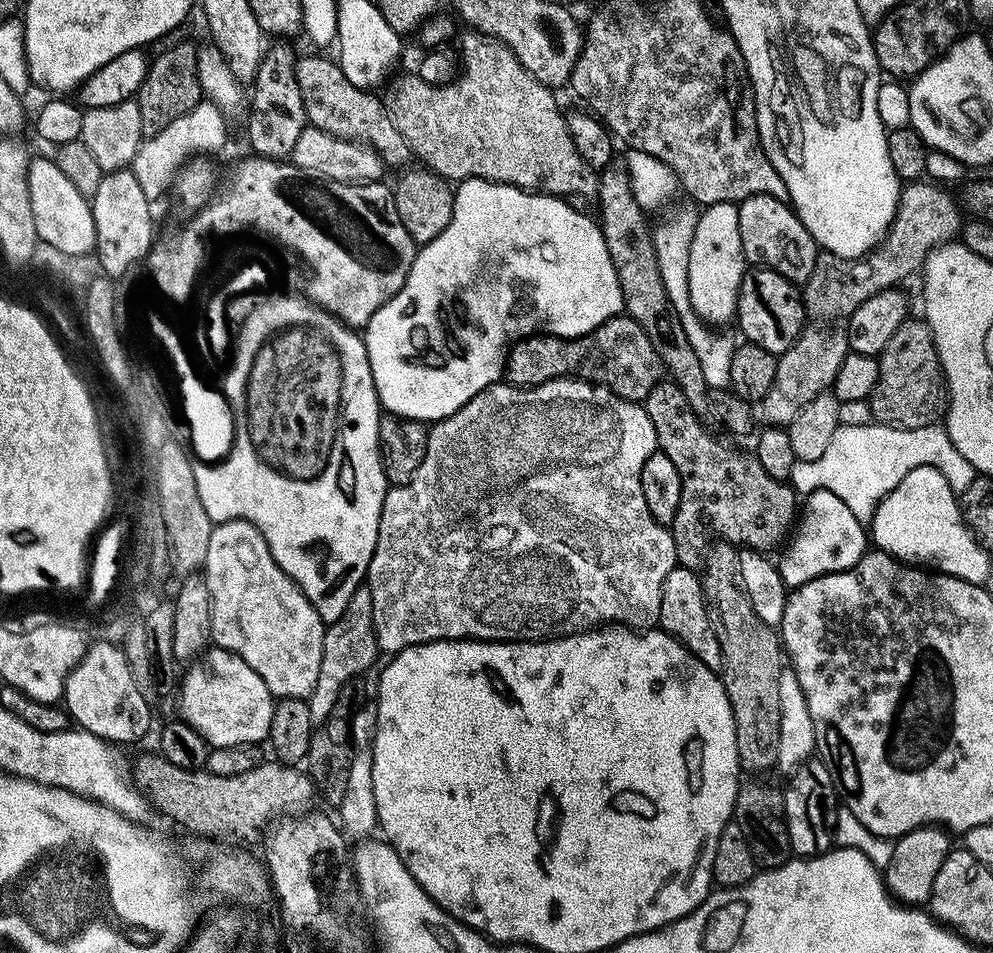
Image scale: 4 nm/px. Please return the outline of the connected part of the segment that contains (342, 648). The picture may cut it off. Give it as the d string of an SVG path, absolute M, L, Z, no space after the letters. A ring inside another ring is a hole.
M366 586L358 587L350 598L342 618L331 621L324 629L322 642L322 666L318 670L318 682L308 697L310 716L313 725L319 726L328 720L341 692L349 687L355 676L360 676L372 663L381 650L376 644L376 629L372 626L372 599Z

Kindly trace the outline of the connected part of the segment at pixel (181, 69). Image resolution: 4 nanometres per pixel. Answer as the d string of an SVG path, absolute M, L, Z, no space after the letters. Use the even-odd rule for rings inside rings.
M172 44L165 52L158 53L156 60L154 56L149 63L146 78L134 97L142 117L142 134L146 138L162 134L162 130L166 130L166 126L170 126L174 118L182 118L202 100L198 78L199 57L197 45Z

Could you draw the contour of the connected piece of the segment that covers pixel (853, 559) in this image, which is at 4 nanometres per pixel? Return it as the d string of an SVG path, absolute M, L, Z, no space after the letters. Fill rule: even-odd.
M830 490L807 493L802 500L798 523L783 549L784 557L778 560L780 577L791 590L819 576L853 568L864 557L864 540L866 544L865 525L860 524L854 514L850 514L850 506L846 506L838 494Z

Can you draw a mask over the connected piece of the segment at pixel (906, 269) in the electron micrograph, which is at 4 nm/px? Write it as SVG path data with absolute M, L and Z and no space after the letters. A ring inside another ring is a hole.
M908 182L903 185L896 216L884 239L868 255L861 256L859 260L848 260L845 256L835 256L826 251L817 255L810 278L802 284L804 310L813 321L840 322L852 316L866 298L874 298L874 294L882 290L903 285L907 276L915 272L917 275L923 269L924 259L934 249L955 241L961 235L961 205L958 200L956 205L955 198L946 189L924 183Z

